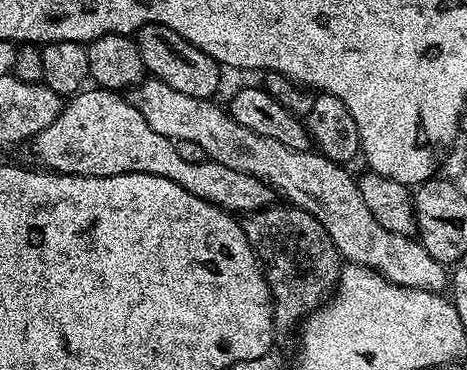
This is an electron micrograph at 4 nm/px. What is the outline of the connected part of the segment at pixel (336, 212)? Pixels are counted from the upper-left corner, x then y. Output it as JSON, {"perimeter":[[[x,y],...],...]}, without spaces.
{"perimeter":[[[146,79],[141,85],[135,85],[127,94],[128,102],[136,108],[158,131],[158,135],[171,137],[173,141],[193,141],[202,147],[205,158],[222,163],[234,171],[254,175],[259,181],[271,185],[285,202],[306,211],[322,223],[330,235],[345,262],[353,265],[365,265],[375,273],[381,273],[388,281],[411,289],[425,289],[431,293],[447,290],[450,285],[450,273],[440,261],[435,261],[423,249],[419,240],[402,233],[391,233],[370,215],[370,207],[360,194],[360,186],[355,176],[347,173],[343,164],[326,159],[315,151],[291,149],[276,139],[266,139],[242,127],[229,115],[227,108],[220,109],[212,99],[182,95],[166,83],[155,79]]]}

